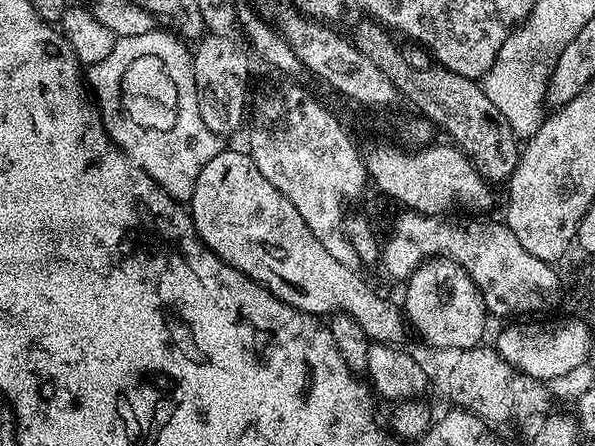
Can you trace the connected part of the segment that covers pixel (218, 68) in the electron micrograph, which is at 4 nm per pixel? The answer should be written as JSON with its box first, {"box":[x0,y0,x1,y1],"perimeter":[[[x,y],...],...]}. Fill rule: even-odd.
{"box":[193,34,251,137],"perimeter":[[[207,34],[197,44],[193,52],[194,80],[198,90],[200,117],[204,117],[204,125],[212,129],[214,135],[227,137],[242,127],[248,115],[248,97],[246,101],[246,78],[250,75],[251,48],[245,38],[237,34]]]}

